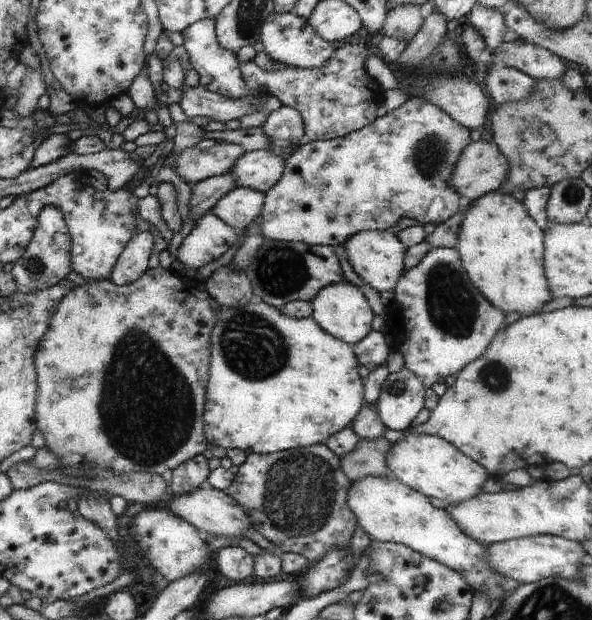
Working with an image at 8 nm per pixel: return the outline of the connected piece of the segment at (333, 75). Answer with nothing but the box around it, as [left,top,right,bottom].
[239,44,383,141]

